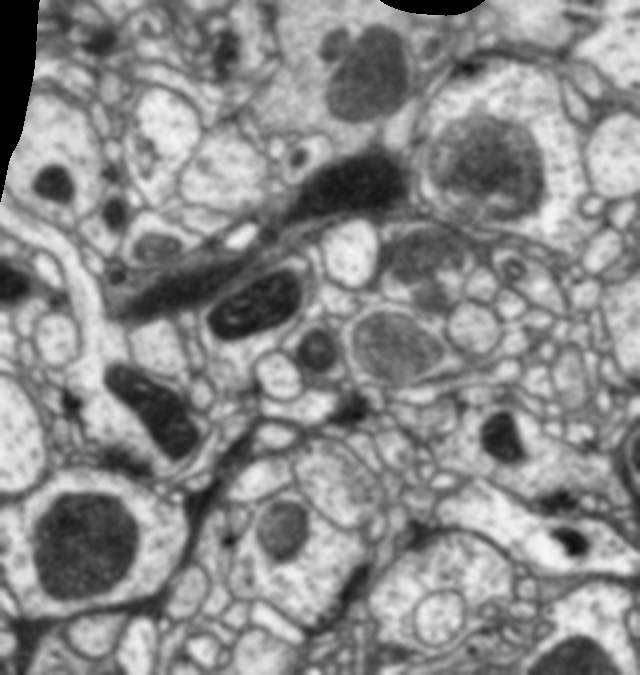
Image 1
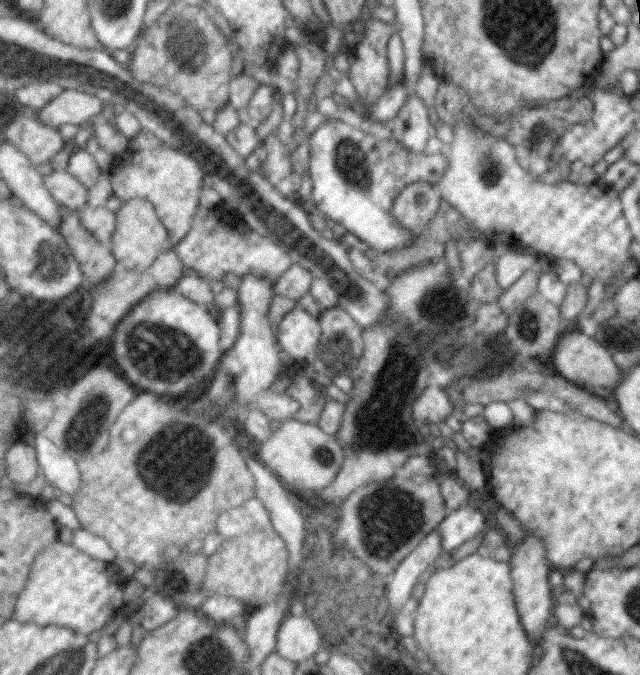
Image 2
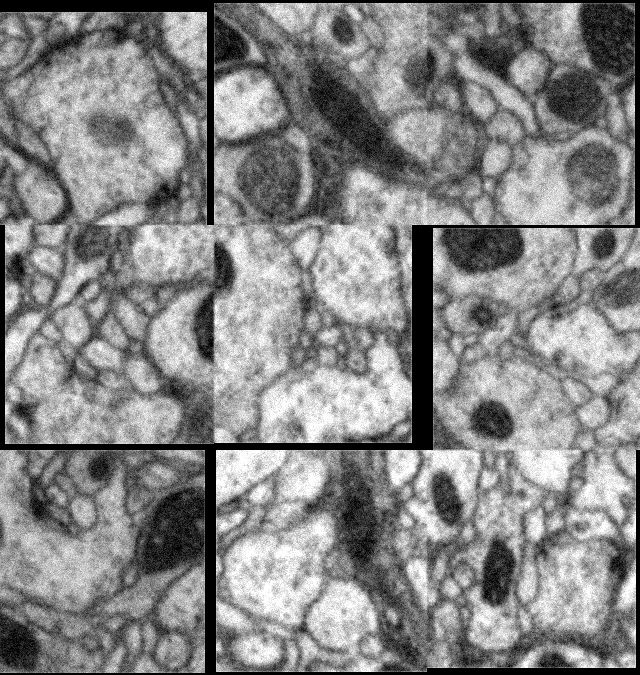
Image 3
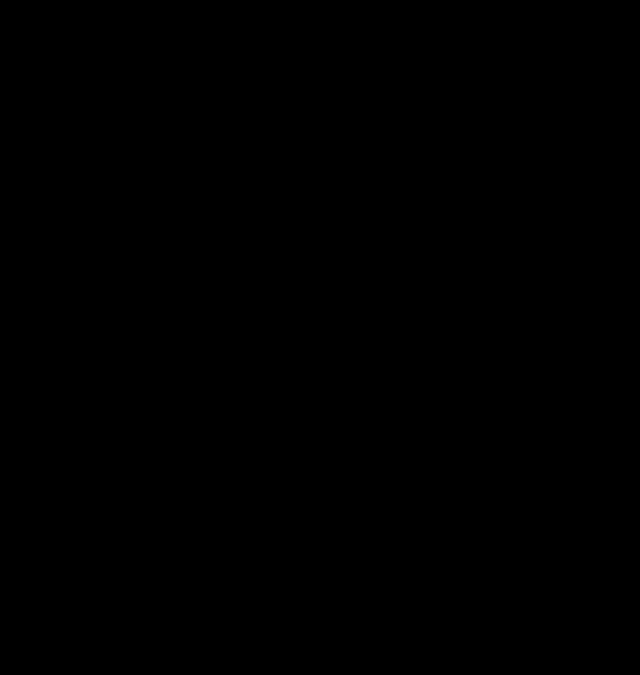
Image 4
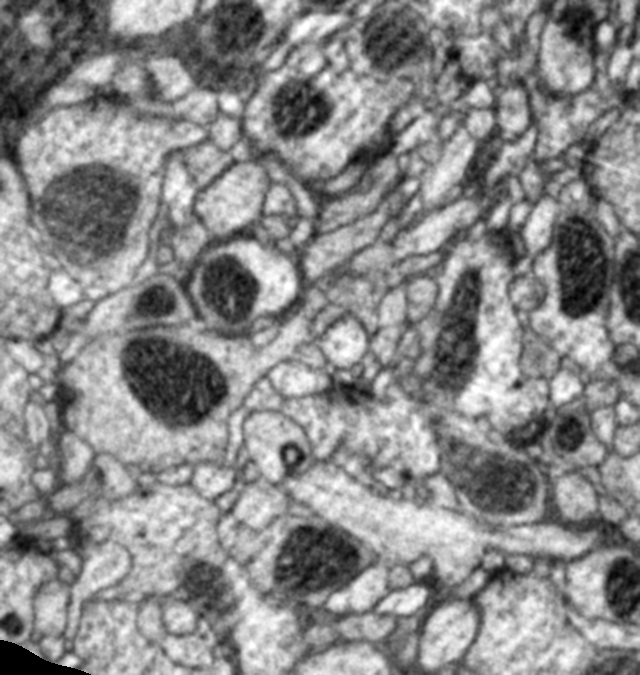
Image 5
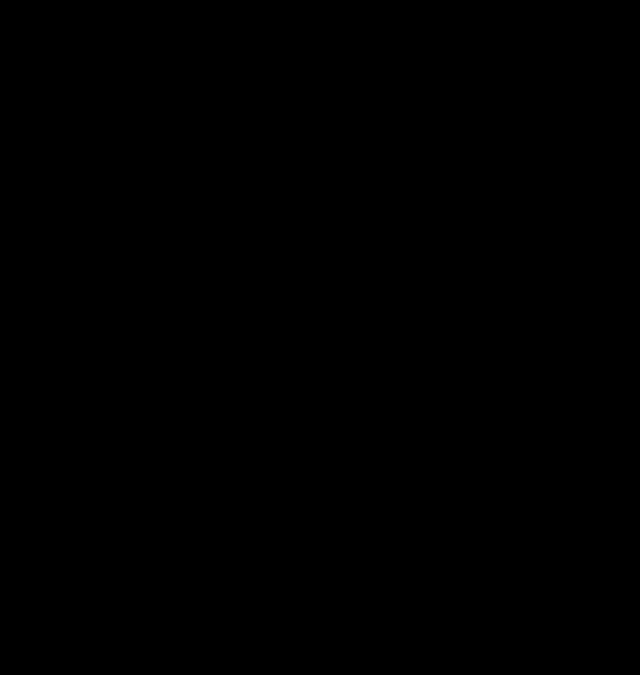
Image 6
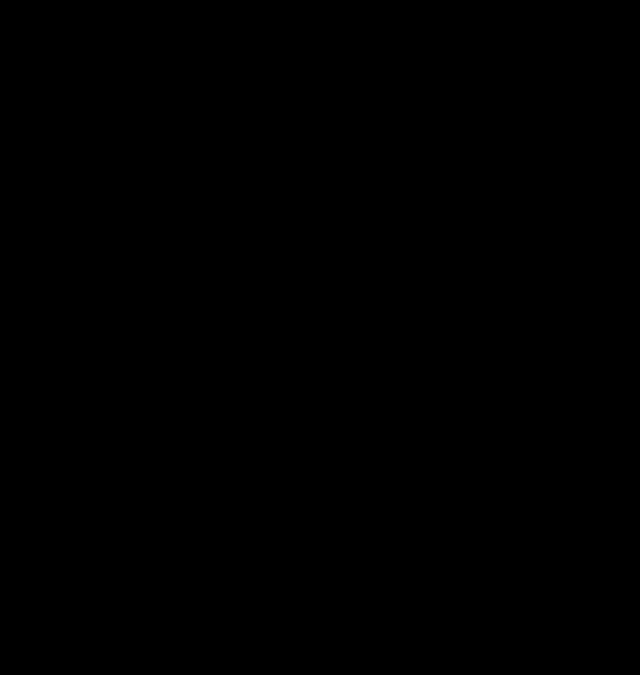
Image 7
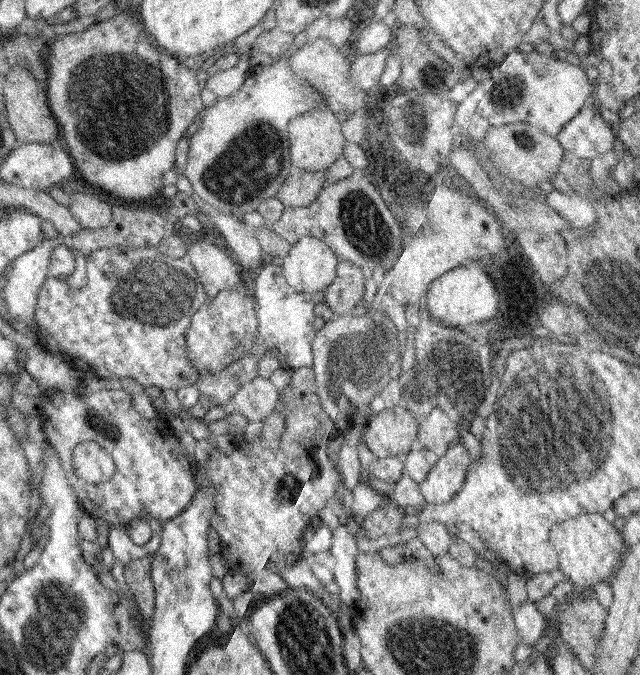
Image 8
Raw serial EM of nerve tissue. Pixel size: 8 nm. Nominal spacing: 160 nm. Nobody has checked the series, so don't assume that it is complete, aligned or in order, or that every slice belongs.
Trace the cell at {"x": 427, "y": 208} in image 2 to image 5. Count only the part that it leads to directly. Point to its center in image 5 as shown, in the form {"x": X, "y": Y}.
{"x": 525, "y": 293}

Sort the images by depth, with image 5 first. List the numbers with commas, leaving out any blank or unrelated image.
5, 2, 3, 1, 8

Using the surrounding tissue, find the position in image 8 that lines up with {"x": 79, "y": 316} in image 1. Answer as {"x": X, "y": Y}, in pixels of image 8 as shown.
{"x": 343, "y": 67}

